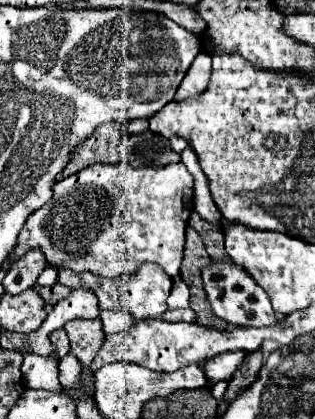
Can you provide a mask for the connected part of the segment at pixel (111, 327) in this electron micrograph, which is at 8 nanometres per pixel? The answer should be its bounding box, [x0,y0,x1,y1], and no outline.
[99,310,133,334]

